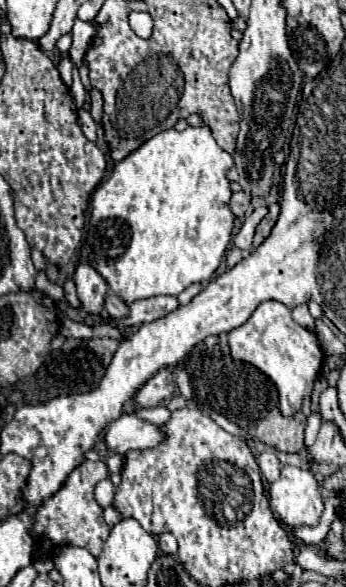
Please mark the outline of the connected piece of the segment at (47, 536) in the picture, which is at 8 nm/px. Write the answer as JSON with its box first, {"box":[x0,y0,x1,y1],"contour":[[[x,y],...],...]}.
{"box":[33,460,109,556],"contour":[[[85,460],[69,474],[61,490],[55,496],[51,496],[43,506],[39,506],[39,510],[35,512],[35,524],[33,524],[33,534],[37,538],[37,552],[43,552],[43,556],[53,556],[53,550],[57,546],[73,544],[73,546],[87,548],[93,556],[101,554],[101,546],[109,536],[109,526],[103,520],[103,508],[97,504],[93,492],[97,482],[105,480],[107,476],[109,472],[105,462]]]}

